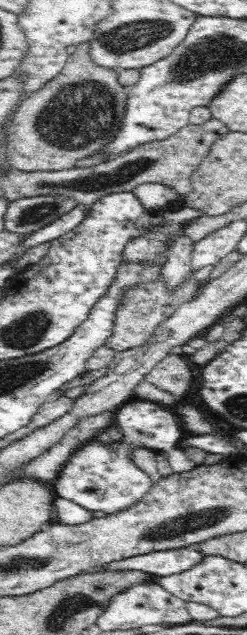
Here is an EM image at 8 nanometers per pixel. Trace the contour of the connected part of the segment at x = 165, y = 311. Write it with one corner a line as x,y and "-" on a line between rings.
191,270
178,285
167,285
166,277
157,274
156,278
149,278
148,281
121,286
120,293
117,294
116,313
112,317
112,334
107,338
105,346
118,353
144,344
154,334
158,325
174,314
178,305
195,297
200,282
194,278
194,272

